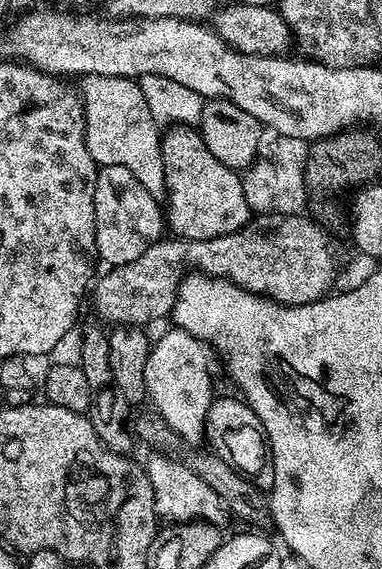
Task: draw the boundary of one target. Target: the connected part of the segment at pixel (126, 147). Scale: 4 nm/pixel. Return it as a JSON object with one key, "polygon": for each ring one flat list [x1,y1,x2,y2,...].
{"polygon":[[87,76,81,81,79,94,85,116,85,145,100,167,123,166,158,202,166,199,164,160,160,148,161,130,143,97,140,83,130,77]]}

